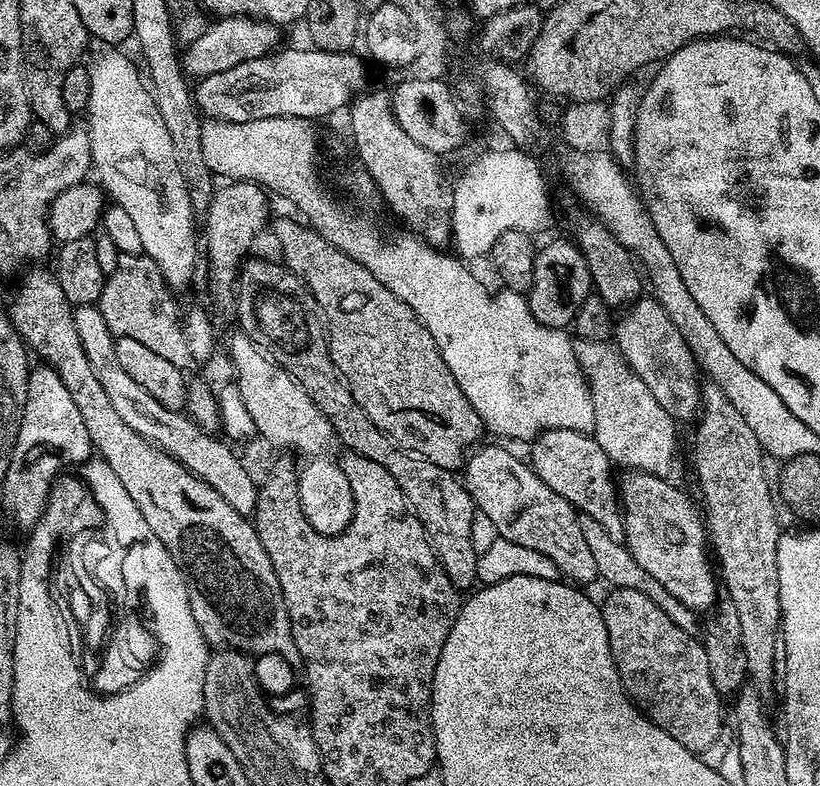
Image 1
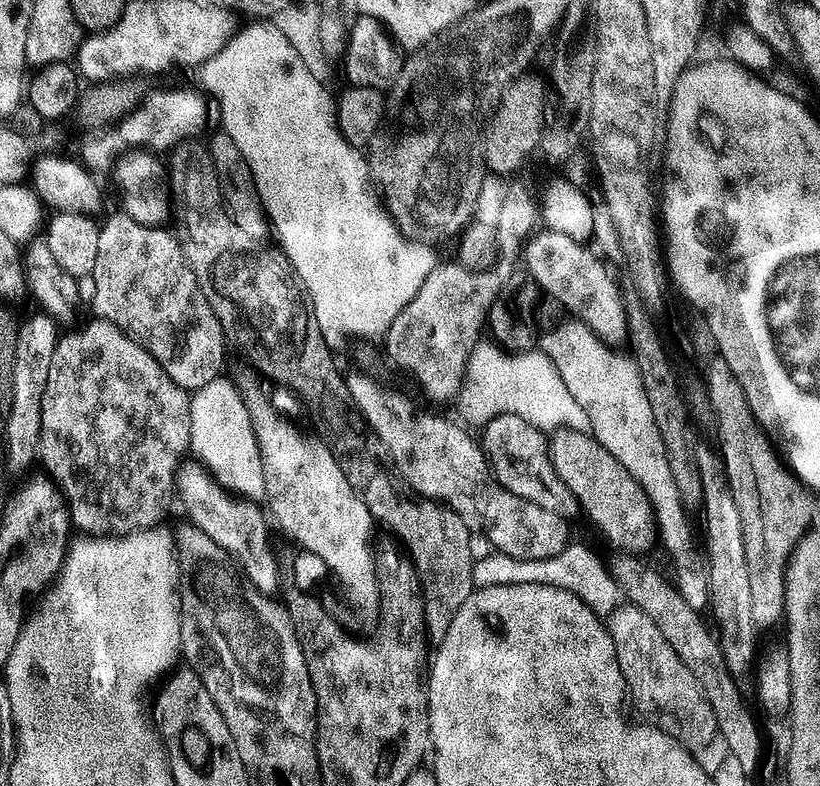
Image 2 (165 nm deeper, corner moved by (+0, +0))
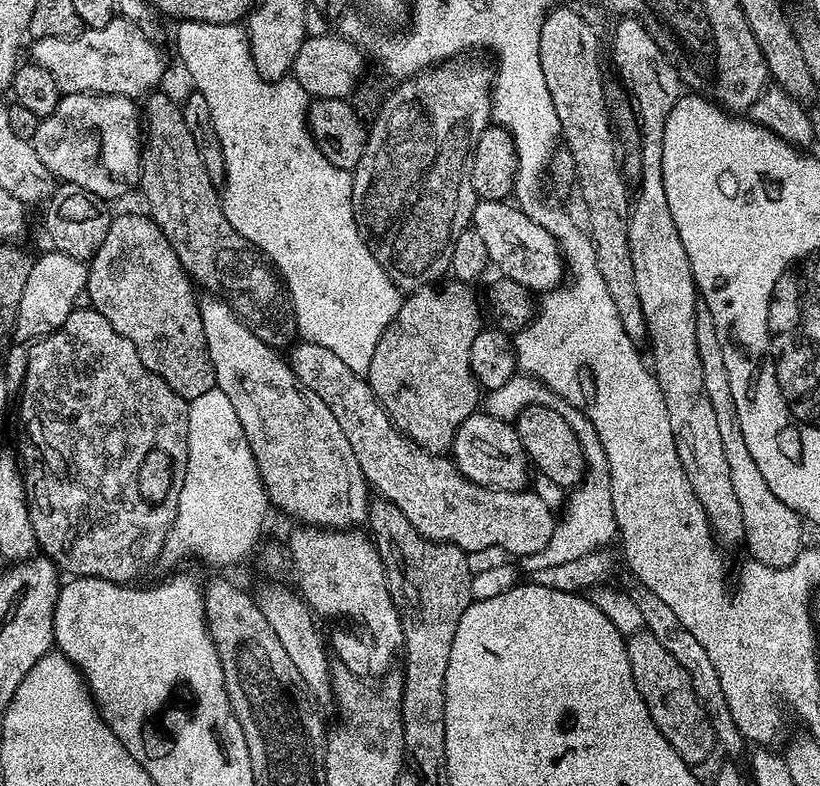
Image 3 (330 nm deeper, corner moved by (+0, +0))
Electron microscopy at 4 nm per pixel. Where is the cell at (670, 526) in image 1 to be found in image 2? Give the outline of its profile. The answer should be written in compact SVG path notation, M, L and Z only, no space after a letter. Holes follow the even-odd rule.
M562 428L551 433L548 450L558 470L558 478L566 482L566 486L570 486L570 494L578 498L581 513L592 519L594 527L604 531L605 538L616 547L613 549L624 554L645 554L644 552L650 551L655 544L658 544L656 515L652 512L650 498L630 474L630 470L626 470L626 466L622 466L622 462L618 462L614 454L606 450L606 446L602 446L587 432L579 433L578 430Z

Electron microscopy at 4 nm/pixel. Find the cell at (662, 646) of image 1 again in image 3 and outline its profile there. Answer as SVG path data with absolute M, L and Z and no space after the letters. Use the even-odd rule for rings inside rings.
M647 630L638 631L627 637L626 643L630 670L634 674L638 694L642 694L654 726L658 726L666 742L674 746L674 750L689 766L700 762L713 750L718 732L713 721L709 719L707 710L695 696L690 674L678 664L669 650L654 638L654 634Z

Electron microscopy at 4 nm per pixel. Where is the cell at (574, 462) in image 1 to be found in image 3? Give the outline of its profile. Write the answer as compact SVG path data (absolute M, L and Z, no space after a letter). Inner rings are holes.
M476 411L473 416L466 418L466 422L462 422L462 426L458 426L456 437L452 440L450 456L457 470L467 480L483 488L500 488L504 492L519 492L529 487L530 471L528 472L528 468L530 469L530 461L524 452L515 427L507 420L499 420L494 416L489 416L487 411Z

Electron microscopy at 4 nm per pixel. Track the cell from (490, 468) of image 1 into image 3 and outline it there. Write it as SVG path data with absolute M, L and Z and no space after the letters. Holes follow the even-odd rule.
M300 342L290 355L290 363L302 386L314 390L314 394L318 394L318 398L330 406L330 414L338 418L338 426L342 426L342 434L346 434L346 442L350 442L354 458L358 458L358 466L362 466L362 474L368 479L369 485L375 491L377 488L380 491L377 493L383 499L398 506L418 534L427 540L438 540L441 544L456 544L466 553L486 550L486 546L502 546L502 550L506 550L512 558L536 554L550 542L558 520L554 512L538 498L538 494L532 490L504 492L500 488L483 488L467 480L447 455L433 454L425 448L419 448L396 429L387 410L376 401L367 379L350 370L350 366L346 366L346 362L342 362L342 358L335 356L331 350L326 350L326 346Z

